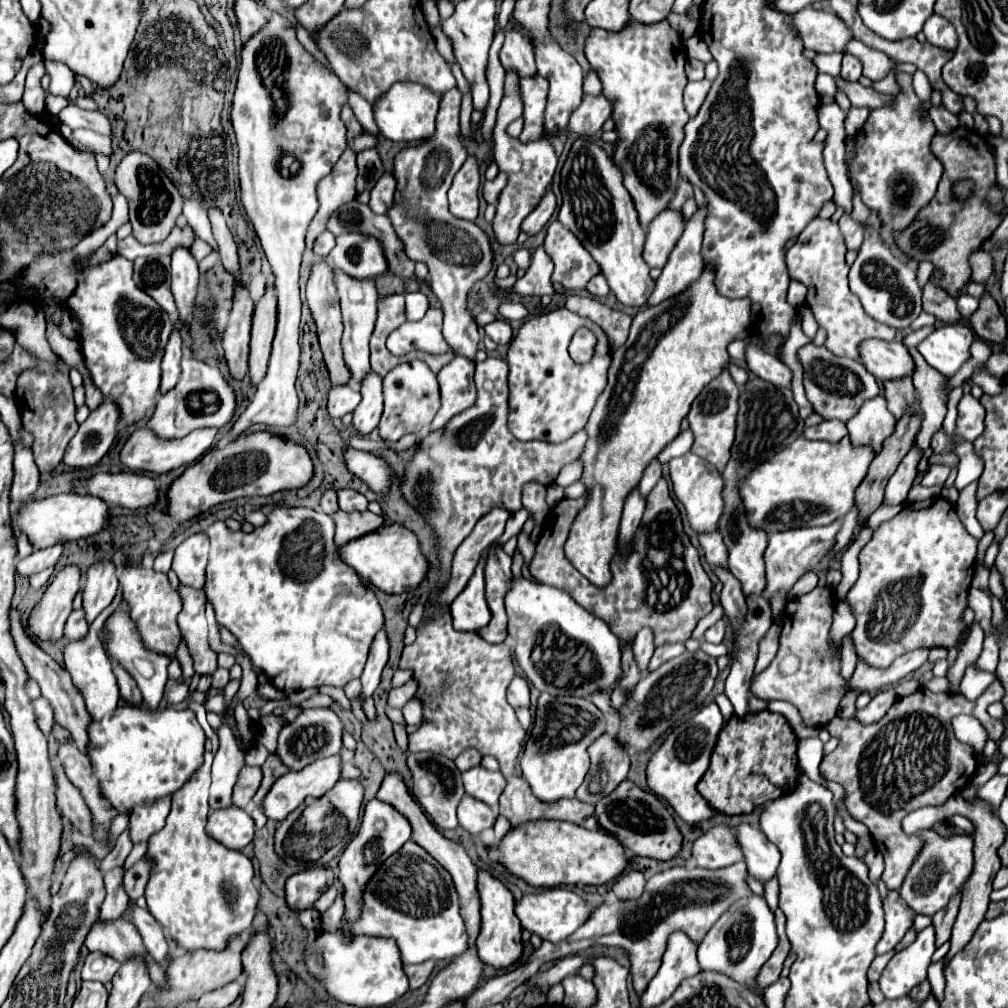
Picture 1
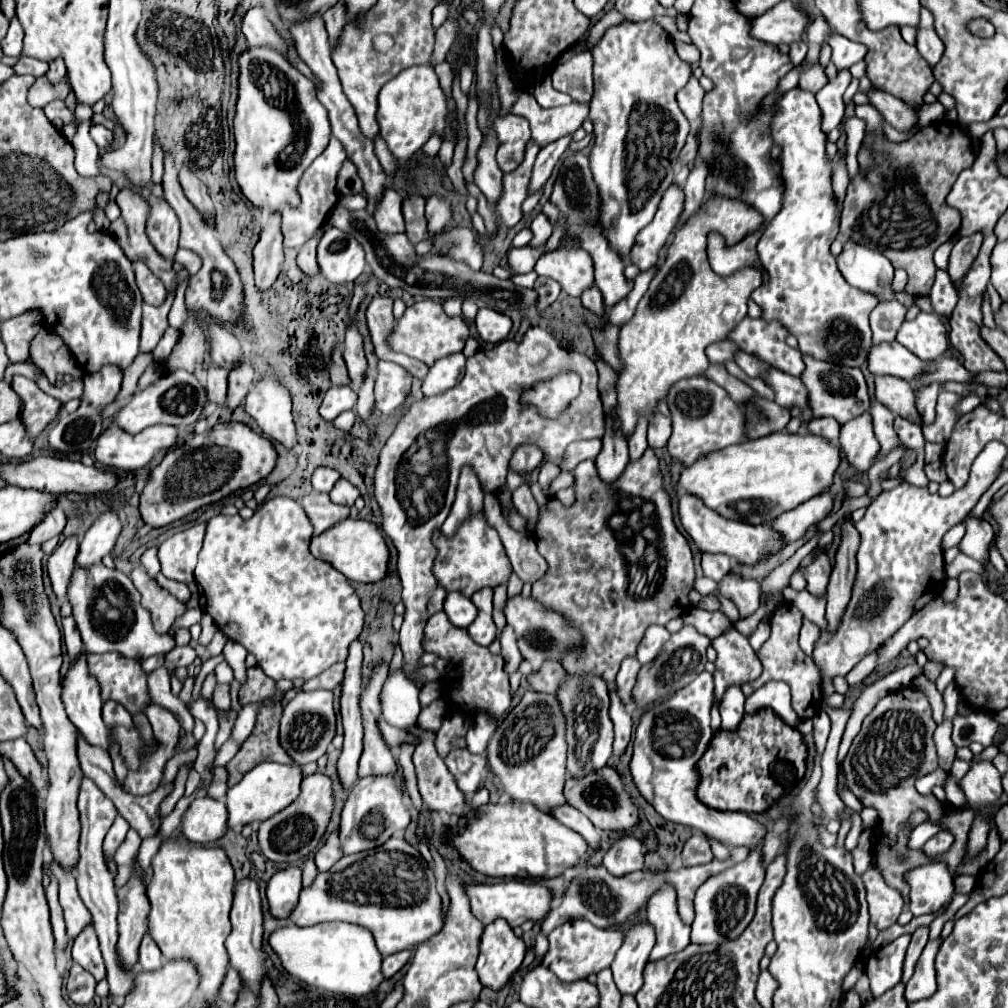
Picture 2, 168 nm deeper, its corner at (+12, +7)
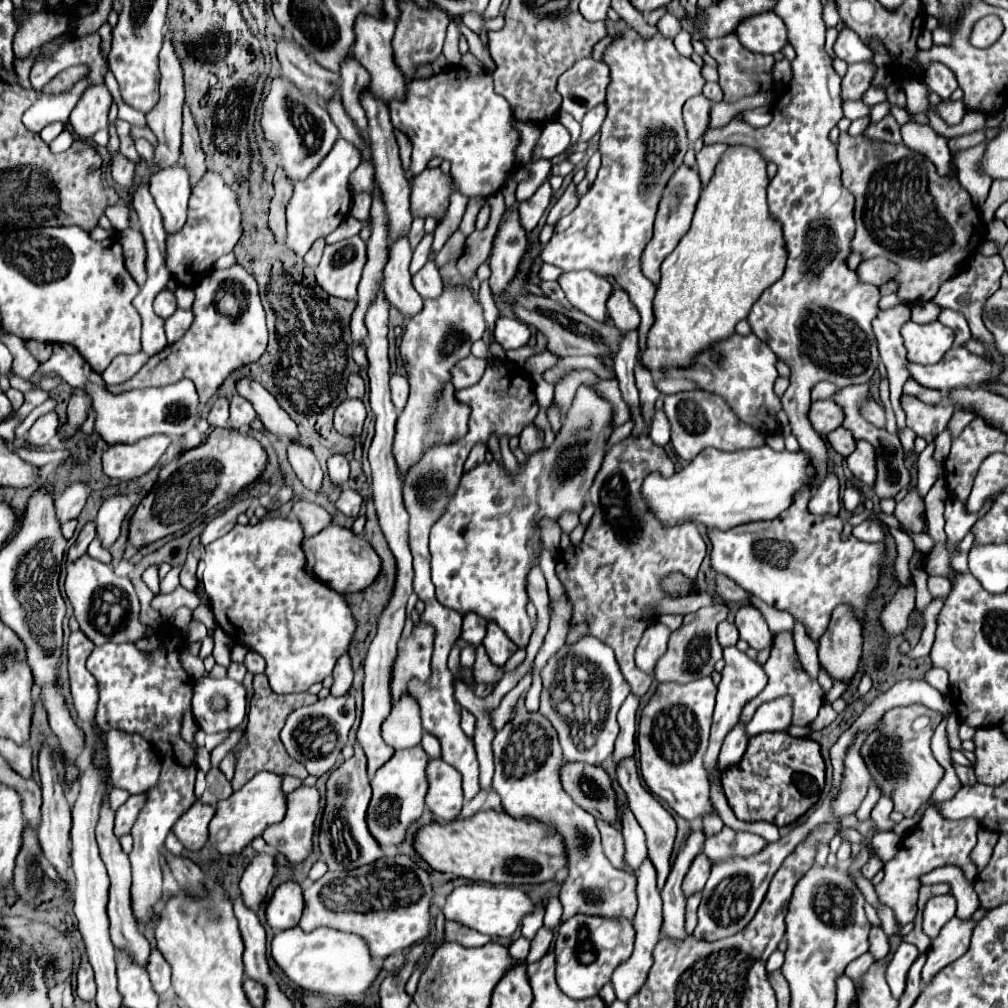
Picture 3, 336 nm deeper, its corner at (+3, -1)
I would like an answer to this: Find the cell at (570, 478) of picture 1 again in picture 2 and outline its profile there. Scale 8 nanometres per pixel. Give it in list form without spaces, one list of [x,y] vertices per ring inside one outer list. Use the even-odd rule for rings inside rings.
[[[599,438],[573,442],[573,444],[565,450],[565,454],[563,454],[561,462],[559,462],[561,472],[571,472],[579,462],[583,462],[583,460],[587,460],[587,458],[595,458],[595,456],[599,454],[599,450],[601,450],[601,440],[599,440]]]

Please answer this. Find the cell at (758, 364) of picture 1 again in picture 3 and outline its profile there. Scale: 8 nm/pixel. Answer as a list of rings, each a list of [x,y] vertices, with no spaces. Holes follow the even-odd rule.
[[[834,400],[812,402],[810,422],[812,422],[814,430],[818,430],[818,434],[822,434],[822,436],[830,434],[832,430],[842,426],[842,420],[844,420],[842,406],[838,406]]]

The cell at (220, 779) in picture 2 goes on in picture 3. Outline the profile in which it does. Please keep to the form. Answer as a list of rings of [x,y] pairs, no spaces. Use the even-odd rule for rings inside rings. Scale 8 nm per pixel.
[[[210,768],[208,774],[206,774],[206,780],[208,780],[208,786],[206,786],[200,802],[216,806],[220,800],[224,800],[224,798],[228,798],[232,794],[232,786],[224,778],[220,768]]]

